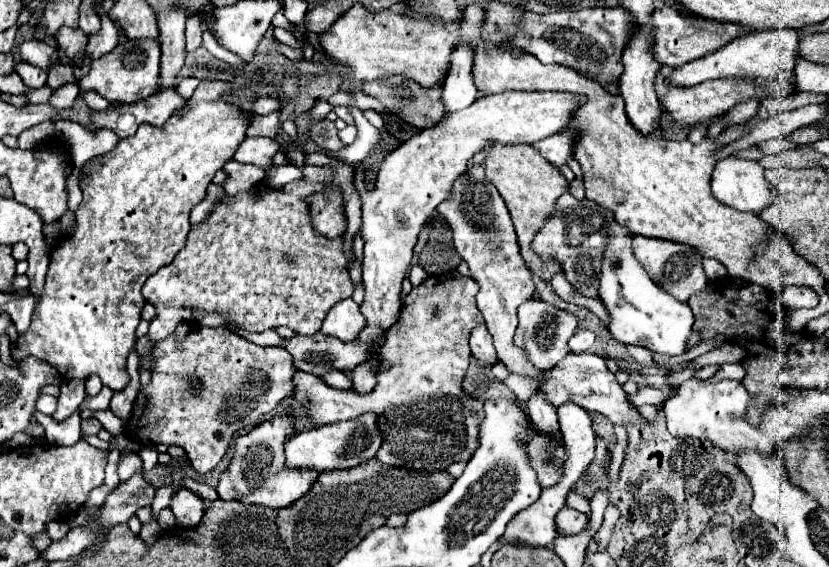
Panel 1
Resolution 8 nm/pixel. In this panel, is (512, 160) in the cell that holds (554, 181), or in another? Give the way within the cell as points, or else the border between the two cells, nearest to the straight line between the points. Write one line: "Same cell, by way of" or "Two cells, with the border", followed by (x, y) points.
Same cell, by way of (525, 171)

